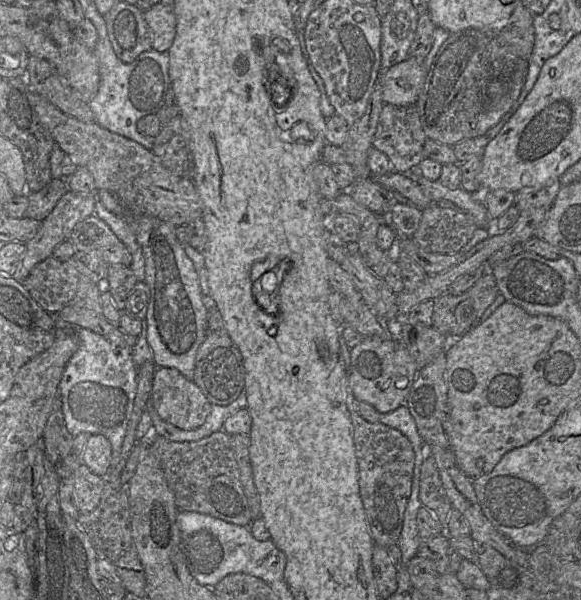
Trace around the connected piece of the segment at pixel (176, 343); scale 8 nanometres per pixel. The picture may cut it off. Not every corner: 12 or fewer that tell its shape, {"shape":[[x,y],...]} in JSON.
{"shape":[[97,200],[127,222],[150,291],[156,367],[193,381],[208,311],[176,227]]}

